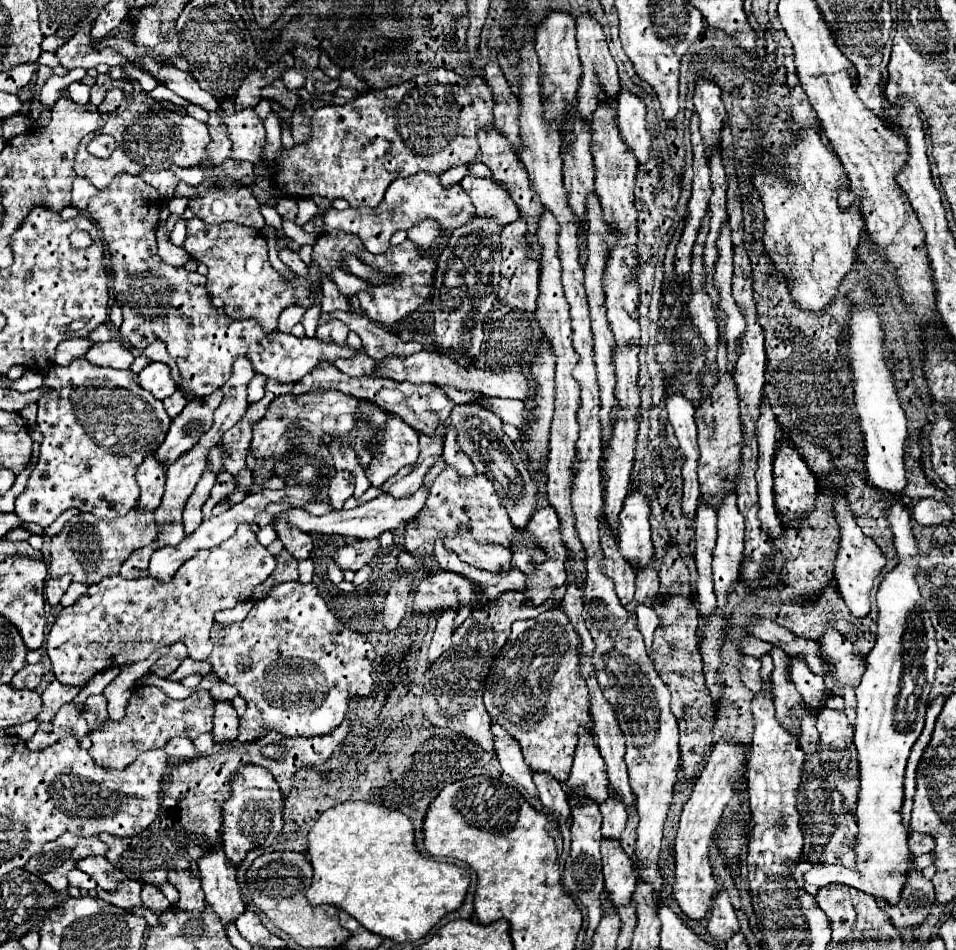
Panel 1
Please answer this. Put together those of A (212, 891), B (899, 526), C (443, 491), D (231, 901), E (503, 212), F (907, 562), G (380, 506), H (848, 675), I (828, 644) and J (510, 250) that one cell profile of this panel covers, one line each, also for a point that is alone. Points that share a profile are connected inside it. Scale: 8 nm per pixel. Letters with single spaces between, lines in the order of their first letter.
A D
B F
C
E
G
H I
J

